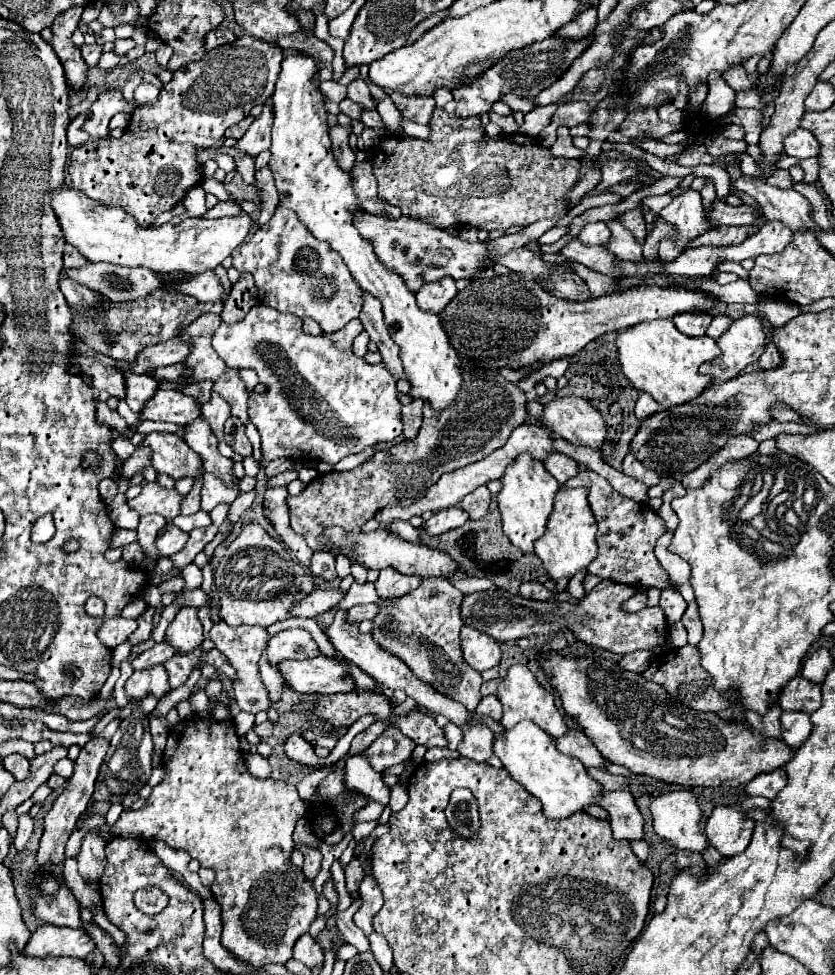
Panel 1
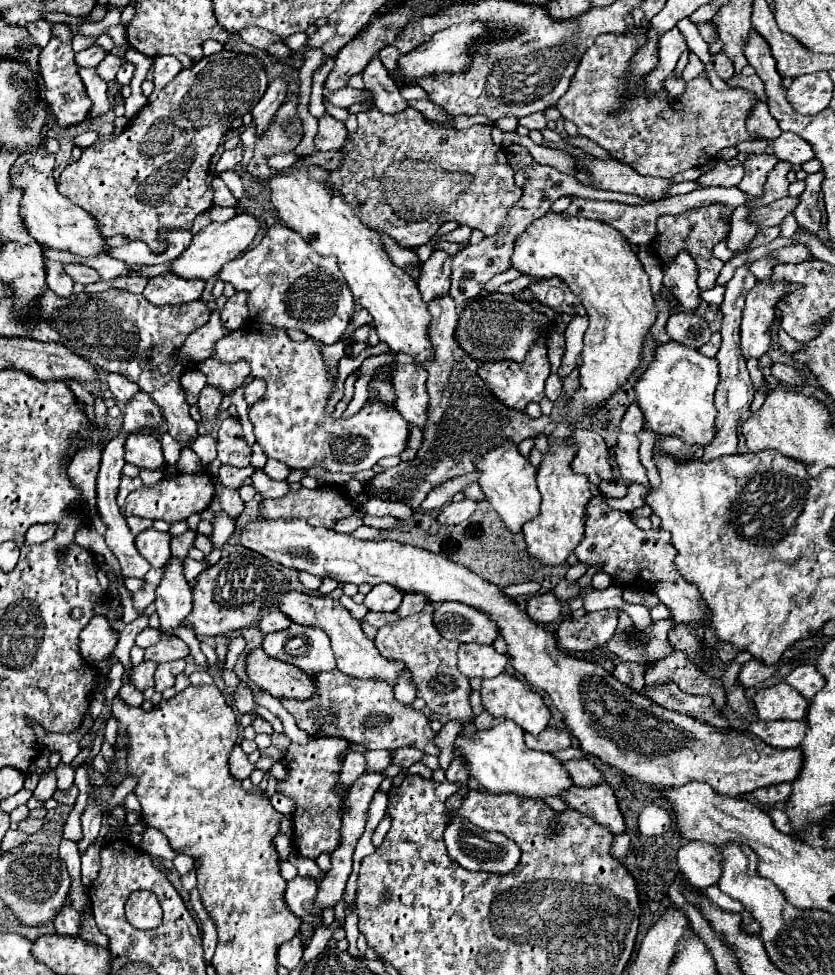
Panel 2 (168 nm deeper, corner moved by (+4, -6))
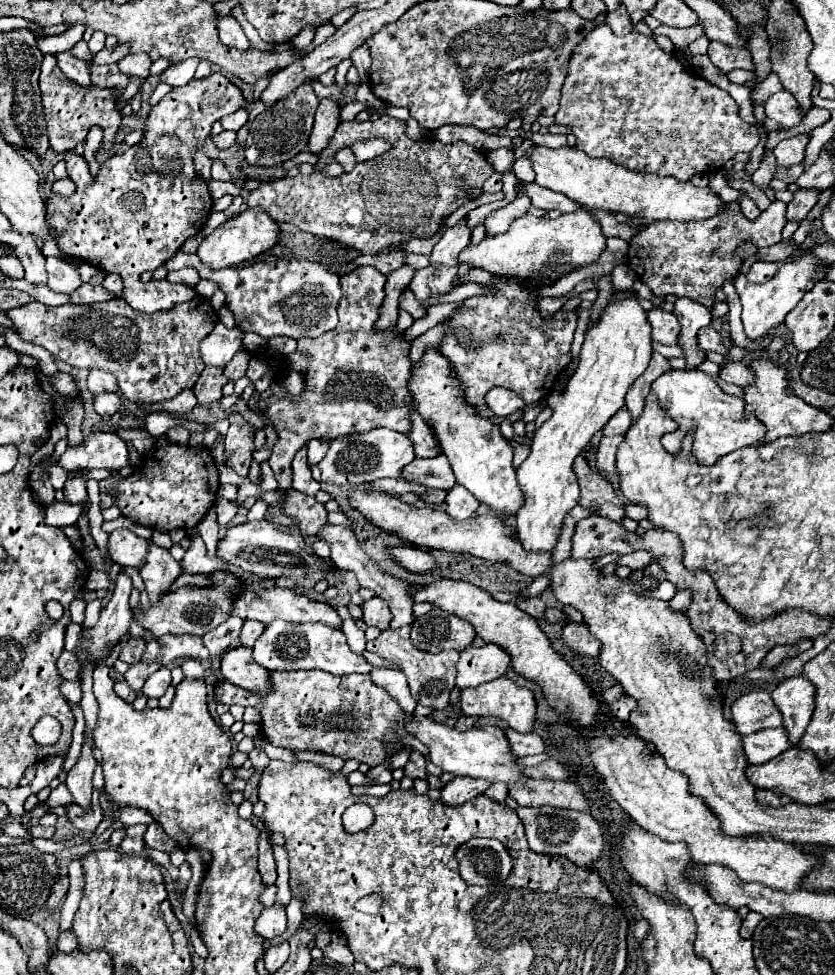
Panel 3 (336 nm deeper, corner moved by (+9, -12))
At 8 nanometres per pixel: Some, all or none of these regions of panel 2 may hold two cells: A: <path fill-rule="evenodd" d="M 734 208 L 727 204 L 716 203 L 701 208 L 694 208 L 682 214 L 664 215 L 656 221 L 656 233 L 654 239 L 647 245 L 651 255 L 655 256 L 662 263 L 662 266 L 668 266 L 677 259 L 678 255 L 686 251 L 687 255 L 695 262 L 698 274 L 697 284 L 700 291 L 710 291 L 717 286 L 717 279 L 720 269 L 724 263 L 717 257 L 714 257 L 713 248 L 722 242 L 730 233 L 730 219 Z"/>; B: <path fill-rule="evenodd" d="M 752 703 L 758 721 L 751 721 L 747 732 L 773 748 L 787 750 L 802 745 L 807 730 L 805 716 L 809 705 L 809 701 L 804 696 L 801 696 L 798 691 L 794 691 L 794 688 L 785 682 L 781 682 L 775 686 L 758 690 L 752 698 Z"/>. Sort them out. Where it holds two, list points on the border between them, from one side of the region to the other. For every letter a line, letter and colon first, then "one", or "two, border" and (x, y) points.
A: one
B: two, border (758, 719), (781, 719), (804, 720)

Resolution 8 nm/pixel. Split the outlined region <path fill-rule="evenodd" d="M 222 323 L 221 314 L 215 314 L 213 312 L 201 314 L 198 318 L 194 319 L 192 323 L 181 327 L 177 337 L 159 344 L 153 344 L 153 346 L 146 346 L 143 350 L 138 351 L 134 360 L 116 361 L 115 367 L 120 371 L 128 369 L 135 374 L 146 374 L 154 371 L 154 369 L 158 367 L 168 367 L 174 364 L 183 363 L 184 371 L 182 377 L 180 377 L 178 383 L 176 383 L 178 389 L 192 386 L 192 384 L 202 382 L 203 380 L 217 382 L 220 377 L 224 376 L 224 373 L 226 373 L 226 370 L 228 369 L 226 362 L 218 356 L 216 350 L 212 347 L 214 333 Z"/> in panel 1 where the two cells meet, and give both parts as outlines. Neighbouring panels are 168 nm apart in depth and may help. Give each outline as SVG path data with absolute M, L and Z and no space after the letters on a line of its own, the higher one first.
M208 312L179 329L177 337L181 342L186 343L190 350L183 361L182 377L176 383L178 389L192 386L203 380L217 382L220 377L224 376L228 365L212 347L214 333L222 323L221 314Z
M178 337L171 338L153 346L146 346L138 351L136 358L131 361L116 361L116 369L124 371L131 370L135 374L146 374L158 367L168 367L183 363L188 356L190 347L181 342Z

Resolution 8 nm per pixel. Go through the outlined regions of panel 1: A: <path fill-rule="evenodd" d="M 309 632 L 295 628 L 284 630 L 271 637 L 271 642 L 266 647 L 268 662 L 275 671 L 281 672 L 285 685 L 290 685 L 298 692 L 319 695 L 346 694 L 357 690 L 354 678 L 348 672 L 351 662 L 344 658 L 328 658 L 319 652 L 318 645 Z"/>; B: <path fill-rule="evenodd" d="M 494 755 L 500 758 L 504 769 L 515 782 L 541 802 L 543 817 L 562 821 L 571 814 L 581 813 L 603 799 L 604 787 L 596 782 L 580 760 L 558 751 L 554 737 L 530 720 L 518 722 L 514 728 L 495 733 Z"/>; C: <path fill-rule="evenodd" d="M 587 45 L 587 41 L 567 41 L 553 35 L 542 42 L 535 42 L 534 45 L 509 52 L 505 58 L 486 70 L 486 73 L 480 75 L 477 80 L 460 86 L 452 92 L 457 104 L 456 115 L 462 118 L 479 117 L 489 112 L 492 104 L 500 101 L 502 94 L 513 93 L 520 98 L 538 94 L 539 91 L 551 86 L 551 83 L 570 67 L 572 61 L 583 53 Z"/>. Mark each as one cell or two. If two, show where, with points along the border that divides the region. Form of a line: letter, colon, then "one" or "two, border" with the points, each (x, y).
A: two, border (319, 652), (311, 658), (285, 659), (279, 665), (280, 670)
B: one
C: one

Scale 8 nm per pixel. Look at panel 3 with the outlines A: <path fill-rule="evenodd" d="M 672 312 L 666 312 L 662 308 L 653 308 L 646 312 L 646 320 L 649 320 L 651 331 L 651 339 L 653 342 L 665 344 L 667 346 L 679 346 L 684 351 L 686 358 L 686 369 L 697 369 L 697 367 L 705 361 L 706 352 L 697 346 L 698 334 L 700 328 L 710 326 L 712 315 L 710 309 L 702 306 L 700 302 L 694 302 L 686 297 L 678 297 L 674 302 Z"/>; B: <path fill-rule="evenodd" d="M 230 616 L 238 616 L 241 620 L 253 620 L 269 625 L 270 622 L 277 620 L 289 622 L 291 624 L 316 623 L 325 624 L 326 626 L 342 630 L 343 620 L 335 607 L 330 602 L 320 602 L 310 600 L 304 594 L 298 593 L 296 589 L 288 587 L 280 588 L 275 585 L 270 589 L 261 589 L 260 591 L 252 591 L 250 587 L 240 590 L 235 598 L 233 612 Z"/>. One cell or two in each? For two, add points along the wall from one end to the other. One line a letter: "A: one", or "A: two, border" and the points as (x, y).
A: two, border (672, 311), (680, 324), (680, 346)
B: one

